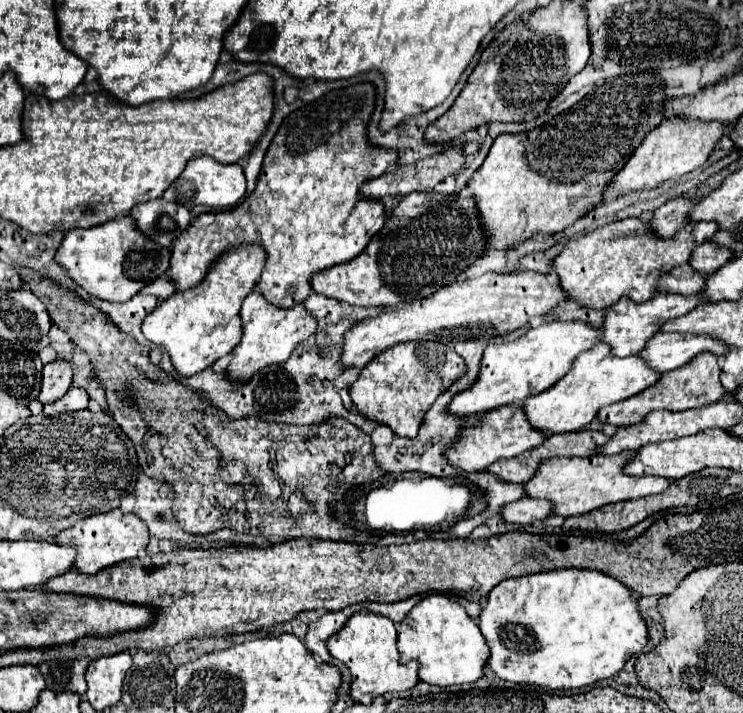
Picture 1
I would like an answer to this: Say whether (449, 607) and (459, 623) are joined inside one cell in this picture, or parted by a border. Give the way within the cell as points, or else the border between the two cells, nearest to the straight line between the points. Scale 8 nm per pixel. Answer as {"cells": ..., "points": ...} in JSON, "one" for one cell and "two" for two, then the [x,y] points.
{"cells":"one","points":[[454,615]]}

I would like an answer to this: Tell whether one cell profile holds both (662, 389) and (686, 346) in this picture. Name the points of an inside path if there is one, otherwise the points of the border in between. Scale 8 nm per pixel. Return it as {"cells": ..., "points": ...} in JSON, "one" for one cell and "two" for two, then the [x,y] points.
{"cells":"two","points":[[660,375],[684,366],[687,362],[691,361],[691,358],[694,358],[701,352],[712,352],[718,357]]}

